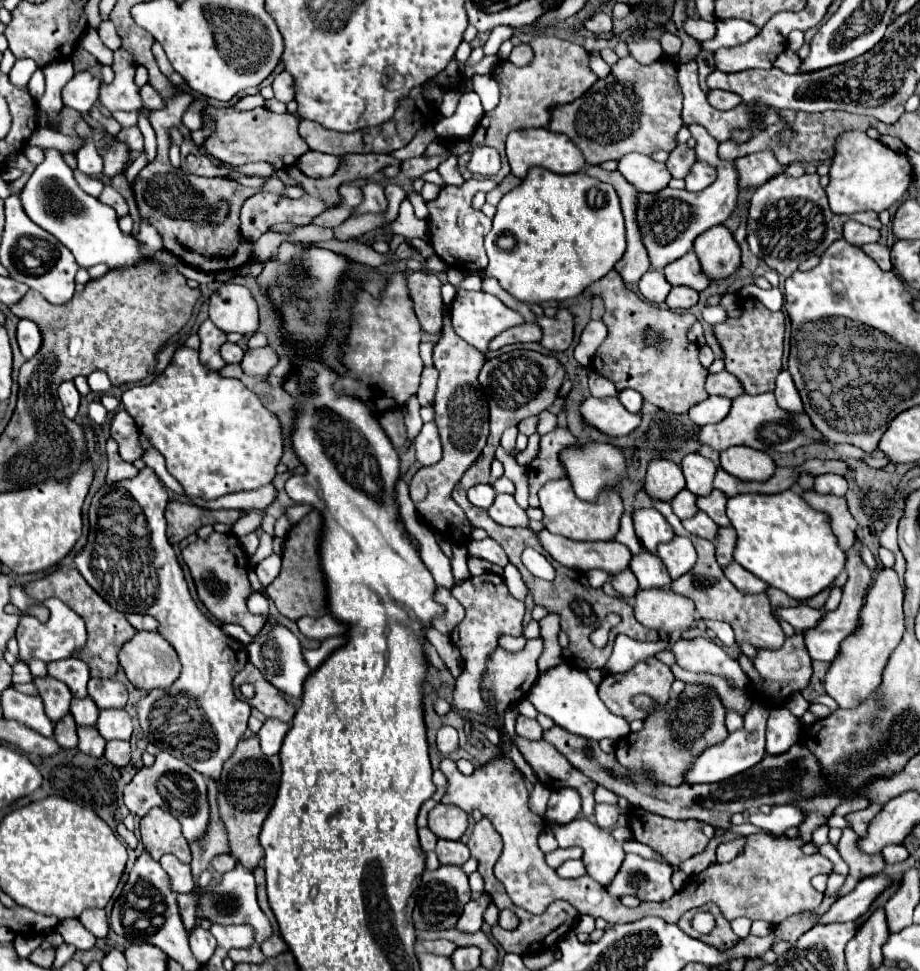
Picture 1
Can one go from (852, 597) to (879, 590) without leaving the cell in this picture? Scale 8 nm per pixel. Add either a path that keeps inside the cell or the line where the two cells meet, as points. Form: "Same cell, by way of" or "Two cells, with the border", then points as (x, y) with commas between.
Two cells, with the border (830, 665), (839, 657), (843, 640), (854, 634), (860, 624), (860, 613), (864, 608), (866, 591), (871, 585), (873, 575)

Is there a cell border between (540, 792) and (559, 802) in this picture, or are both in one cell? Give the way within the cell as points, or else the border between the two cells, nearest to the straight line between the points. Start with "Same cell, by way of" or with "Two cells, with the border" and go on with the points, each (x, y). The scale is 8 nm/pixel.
Two cells, with the border (544, 817), (546, 807), (550, 798), (550, 791)

